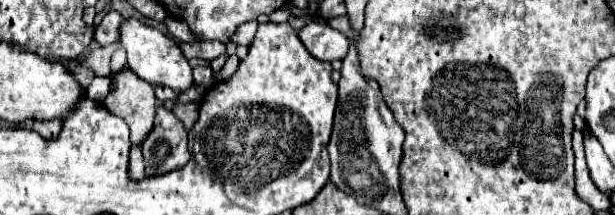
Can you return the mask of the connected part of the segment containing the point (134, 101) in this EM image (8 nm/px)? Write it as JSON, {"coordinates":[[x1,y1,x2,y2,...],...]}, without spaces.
{"coordinates":[[128,67,116,71,112,73,112,85,110,93,104,99,104,105,112,115,122,117,128,123,130,141,134,145,140,145,146,139,148,129,152,129,156,111,152,85,138,81]]}

